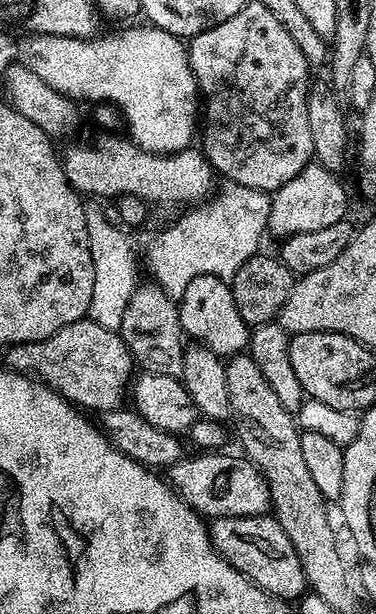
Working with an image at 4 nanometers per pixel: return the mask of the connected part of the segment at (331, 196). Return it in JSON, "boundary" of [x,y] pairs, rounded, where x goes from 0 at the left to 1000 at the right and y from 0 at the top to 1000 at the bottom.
{"boundary":[[[846,264],[816,267],[779,295],[747,301],[739,311],[721,318],[721,339],[710,376],[718,381],[761,386],[785,383],[793,376],[864,373],[864,366],[915,362],[923,344],[923,311],[902,300],[904,287],[888,279],[851,272]]]}

